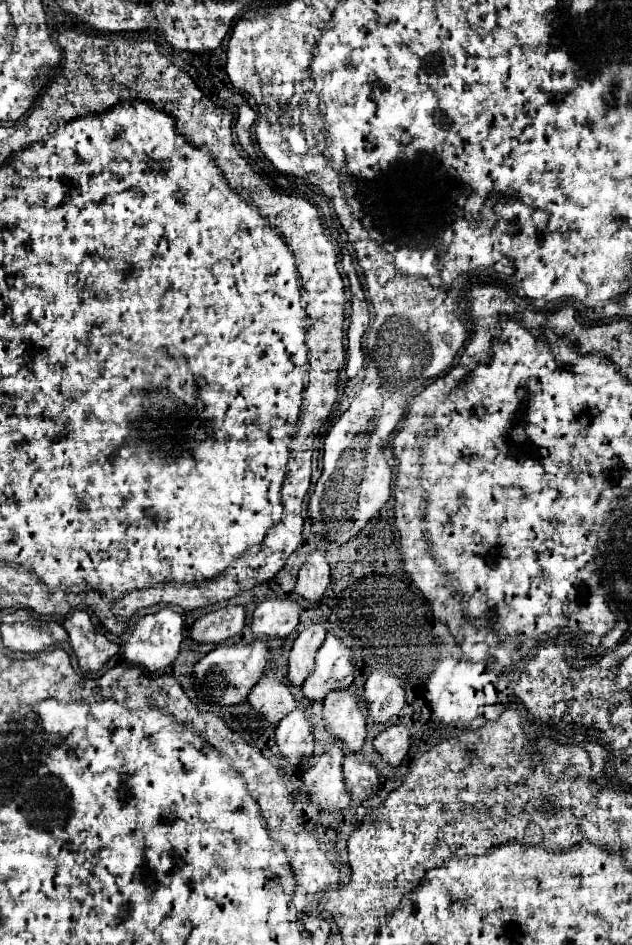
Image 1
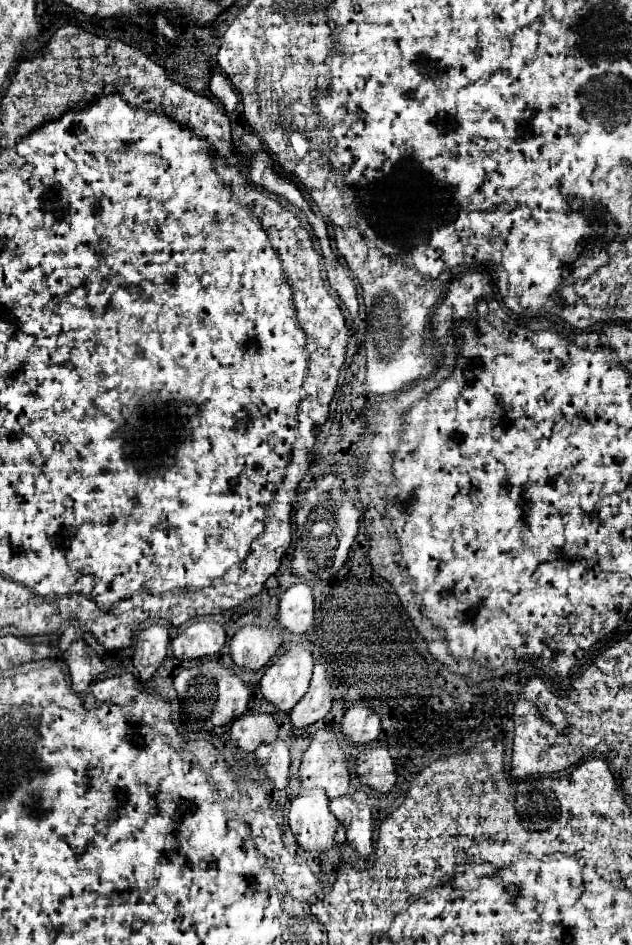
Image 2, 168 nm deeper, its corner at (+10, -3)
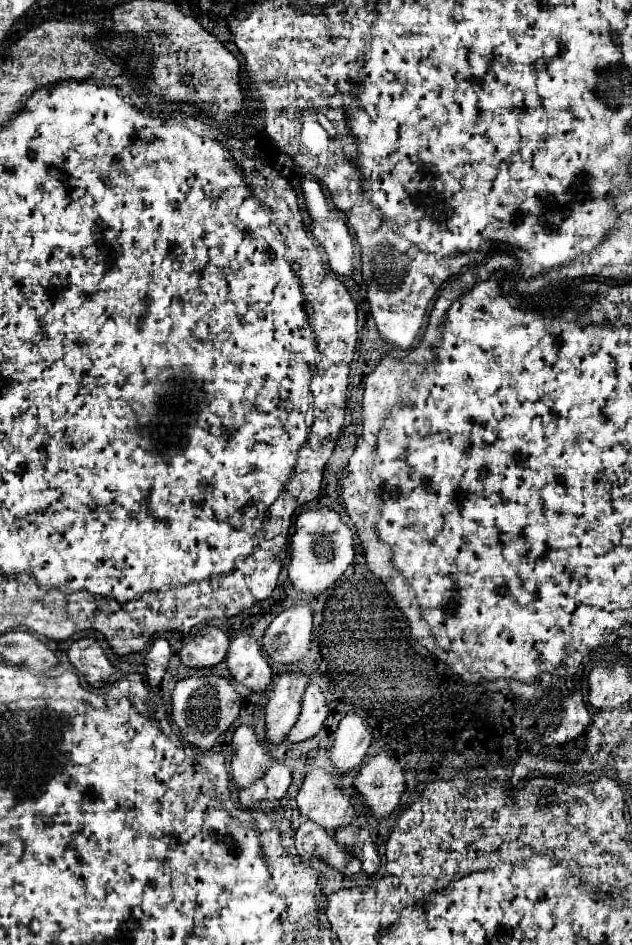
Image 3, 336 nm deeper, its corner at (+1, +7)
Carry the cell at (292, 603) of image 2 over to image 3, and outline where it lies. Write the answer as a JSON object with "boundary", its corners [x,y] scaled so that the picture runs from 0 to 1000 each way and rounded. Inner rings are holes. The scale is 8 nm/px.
{"boundary":[[[475,633],[465,641],[443,648],[415,675],[421,692],[443,703],[468,703],[491,684],[497,648],[491,637]]]}

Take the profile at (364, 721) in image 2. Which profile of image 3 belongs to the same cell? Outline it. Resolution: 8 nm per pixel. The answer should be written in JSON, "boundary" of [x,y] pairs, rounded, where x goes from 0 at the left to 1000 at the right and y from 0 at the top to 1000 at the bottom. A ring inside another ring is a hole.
{"boundary":[[[573,751],[554,753],[538,762],[538,768],[528,777],[525,806],[538,819],[573,808],[579,794],[589,783],[589,770],[582,768],[582,756]]]}

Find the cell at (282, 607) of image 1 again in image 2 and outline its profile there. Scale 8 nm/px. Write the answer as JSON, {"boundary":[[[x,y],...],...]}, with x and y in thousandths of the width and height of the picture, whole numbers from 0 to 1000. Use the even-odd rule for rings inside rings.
{"boundary":[[[388,662],[362,679],[362,692],[375,707],[410,709],[448,684],[435,665]]]}

